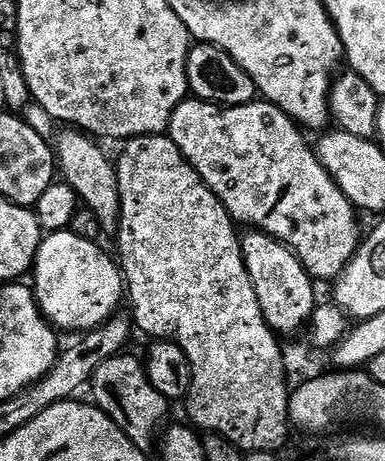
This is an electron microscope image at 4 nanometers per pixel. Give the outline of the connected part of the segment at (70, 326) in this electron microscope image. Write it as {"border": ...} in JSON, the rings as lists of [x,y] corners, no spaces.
{"border":[[[69,229],[50,232],[39,245],[33,268],[35,302],[48,323],[60,332],[94,331],[120,310],[119,302],[124,302],[125,284],[120,264],[99,246],[96,241],[77,237]]]}

